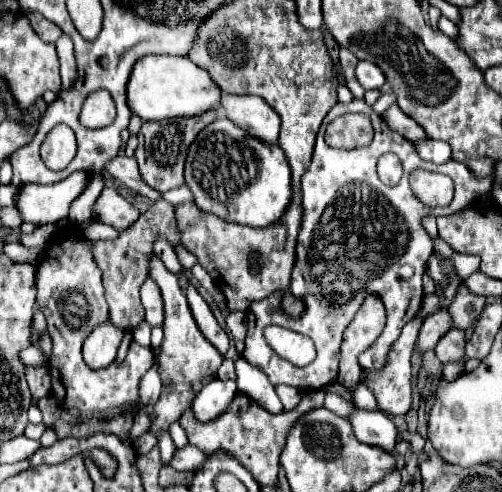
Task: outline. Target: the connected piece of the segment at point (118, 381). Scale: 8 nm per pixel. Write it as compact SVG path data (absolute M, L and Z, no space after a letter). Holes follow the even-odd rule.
M73 224L63 228L63 234L53 238L45 256L39 260L35 272L35 304L47 318L49 336L53 342L53 354L49 360L53 396L61 402L63 408L79 408L83 418L89 418L95 410L101 410L109 412L109 420L115 414L121 414L123 406L137 404L139 398L135 394L139 392L139 380L153 366L153 352L133 342L123 364L113 362L103 370L91 370L84 362L83 342L95 326L109 318L109 306L103 296L105 290L101 284L101 270L97 268L91 254L91 242L75 228L77 226ZM47 288L53 288L49 296Z

